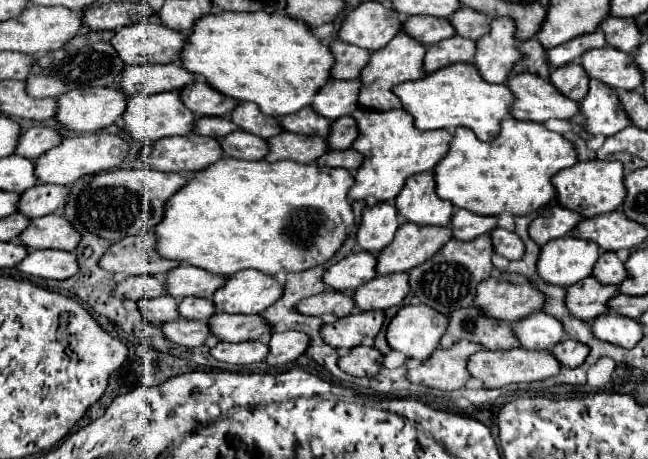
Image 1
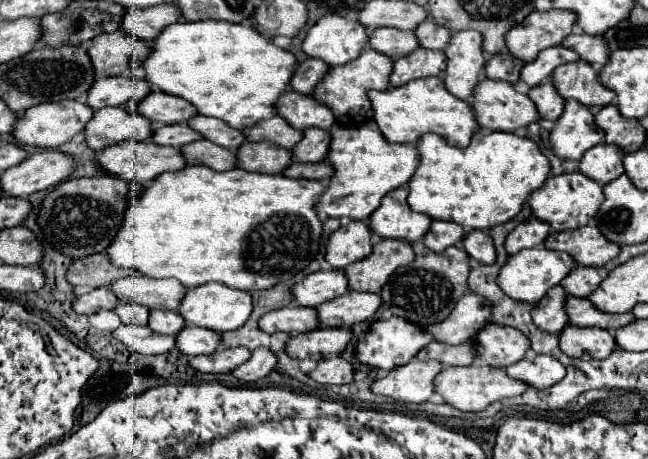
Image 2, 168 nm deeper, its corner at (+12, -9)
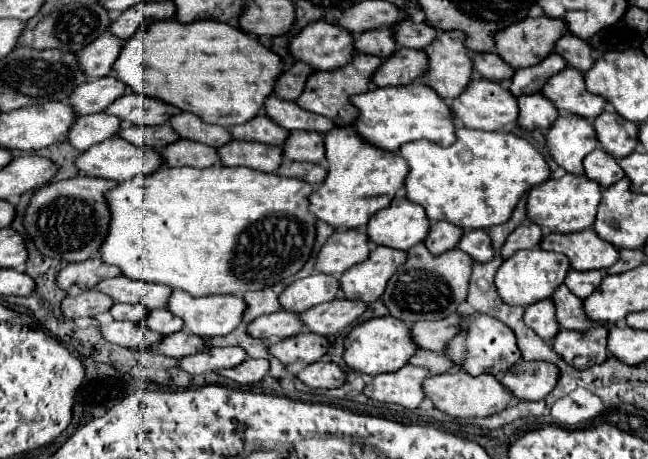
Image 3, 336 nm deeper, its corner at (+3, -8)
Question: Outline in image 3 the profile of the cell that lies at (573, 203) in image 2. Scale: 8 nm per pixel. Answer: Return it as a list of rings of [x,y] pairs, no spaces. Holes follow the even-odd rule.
[[[565,174],[559,180],[551,178],[545,184],[529,190],[527,216],[535,224],[539,224],[551,232],[559,232],[559,234],[581,232],[581,230],[593,226],[599,202],[601,202],[601,186],[597,182],[589,180],[585,174],[581,174],[581,176]]]

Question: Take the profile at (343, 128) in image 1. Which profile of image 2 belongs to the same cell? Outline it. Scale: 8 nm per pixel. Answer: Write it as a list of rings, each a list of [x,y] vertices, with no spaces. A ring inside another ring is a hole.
[[[304,129],[302,139],[292,149],[292,157],[302,163],[318,163],[328,155],[328,131]]]

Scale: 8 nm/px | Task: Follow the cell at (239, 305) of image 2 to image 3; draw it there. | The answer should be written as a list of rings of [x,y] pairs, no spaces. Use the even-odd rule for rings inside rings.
[[[175,290],[169,298],[167,308],[185,322],[185,328],[197,336],[219,336],[229,334],[241,324],[245,314],[245,300],[241,296],[203,296],[195,298],[187,292]]]

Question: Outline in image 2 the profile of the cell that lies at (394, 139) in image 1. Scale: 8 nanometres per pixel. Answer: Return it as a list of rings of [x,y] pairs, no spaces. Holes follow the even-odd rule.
[[[366,121],[360,127],[342,127],[342,125],[334,123],[330,127],[330,139],[332,141],[328,147],[328,163],[334,167],[334,175],[330,177],[328,187],[324,189],[324,193],[320,195],[320,199],[314,207],[322,219],[326,219],[326,217],[334,217],[334,219],[348,217],[352,221],[366,221],[370,217],[370,213],[374,213],[380,207],[380,199],[386,193],[394,191],[396,187],[406,185],[408,177],[412,177],[412,169],[416,169],[416,147],[414,145],[388,143],[374,121]]]

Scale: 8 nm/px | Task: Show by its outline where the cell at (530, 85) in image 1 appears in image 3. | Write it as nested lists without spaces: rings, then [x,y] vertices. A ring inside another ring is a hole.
[[[475,78],[457,100],[451,100],[451,108],[455,118],[473,130],[501,130],[519,118],[517,98],[485,78]]]

